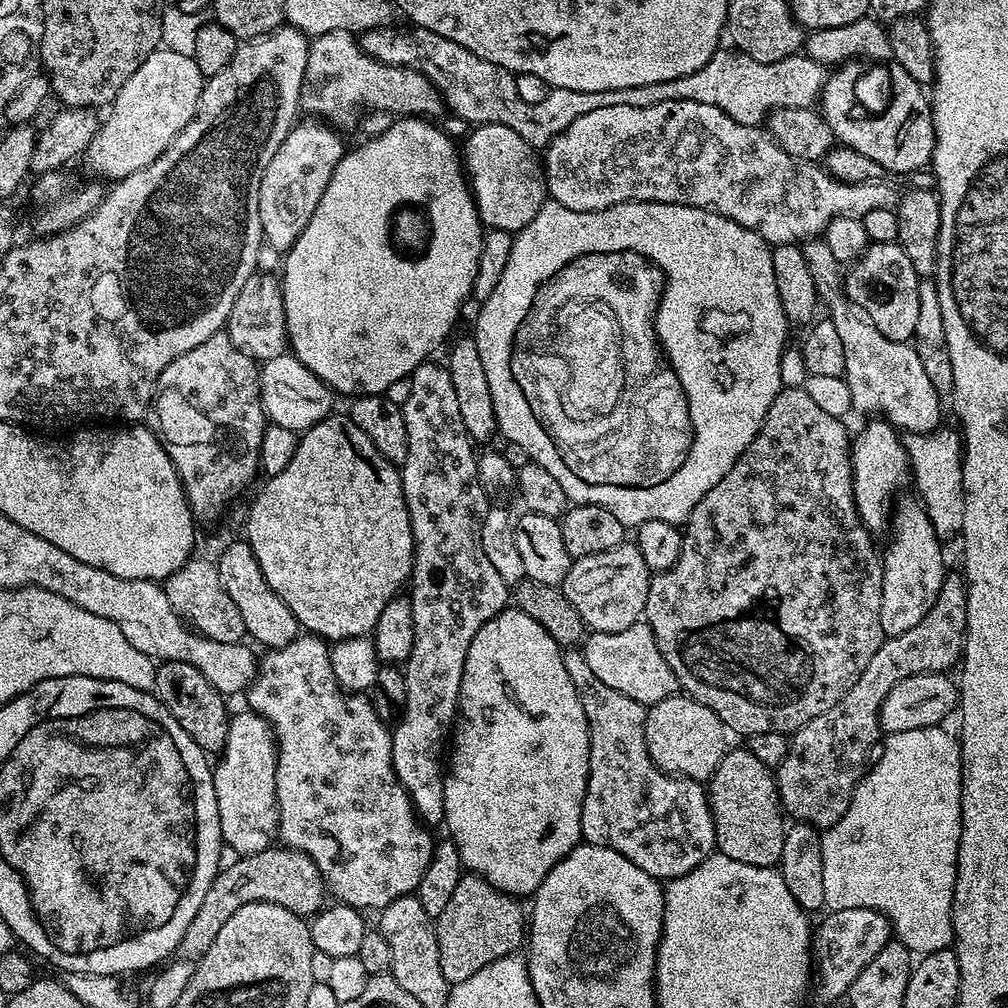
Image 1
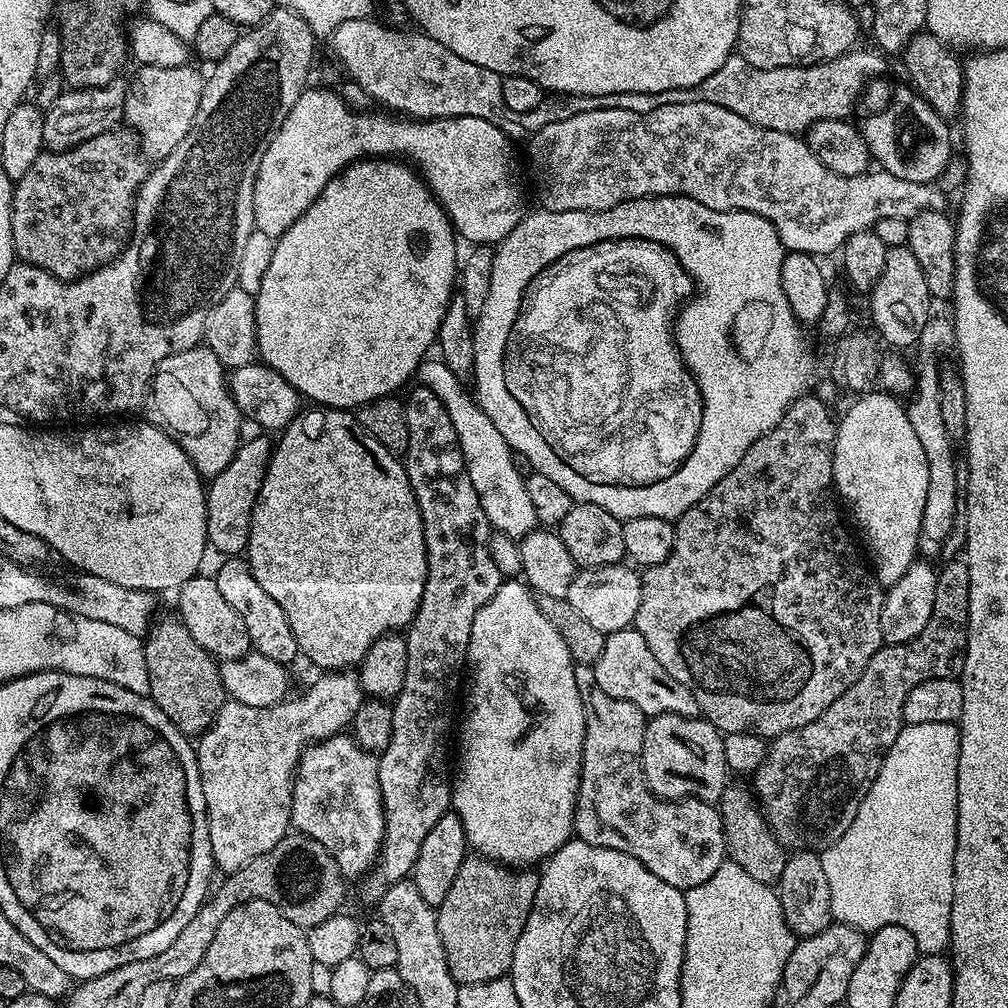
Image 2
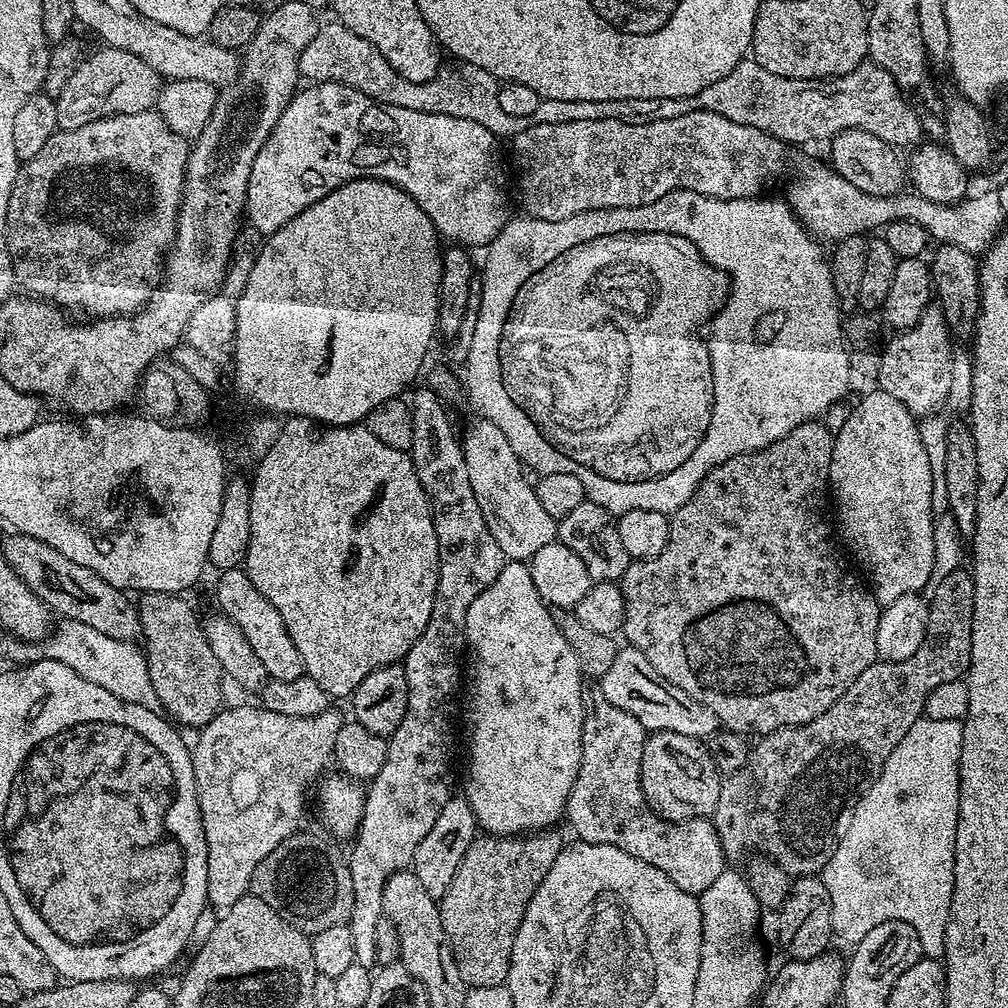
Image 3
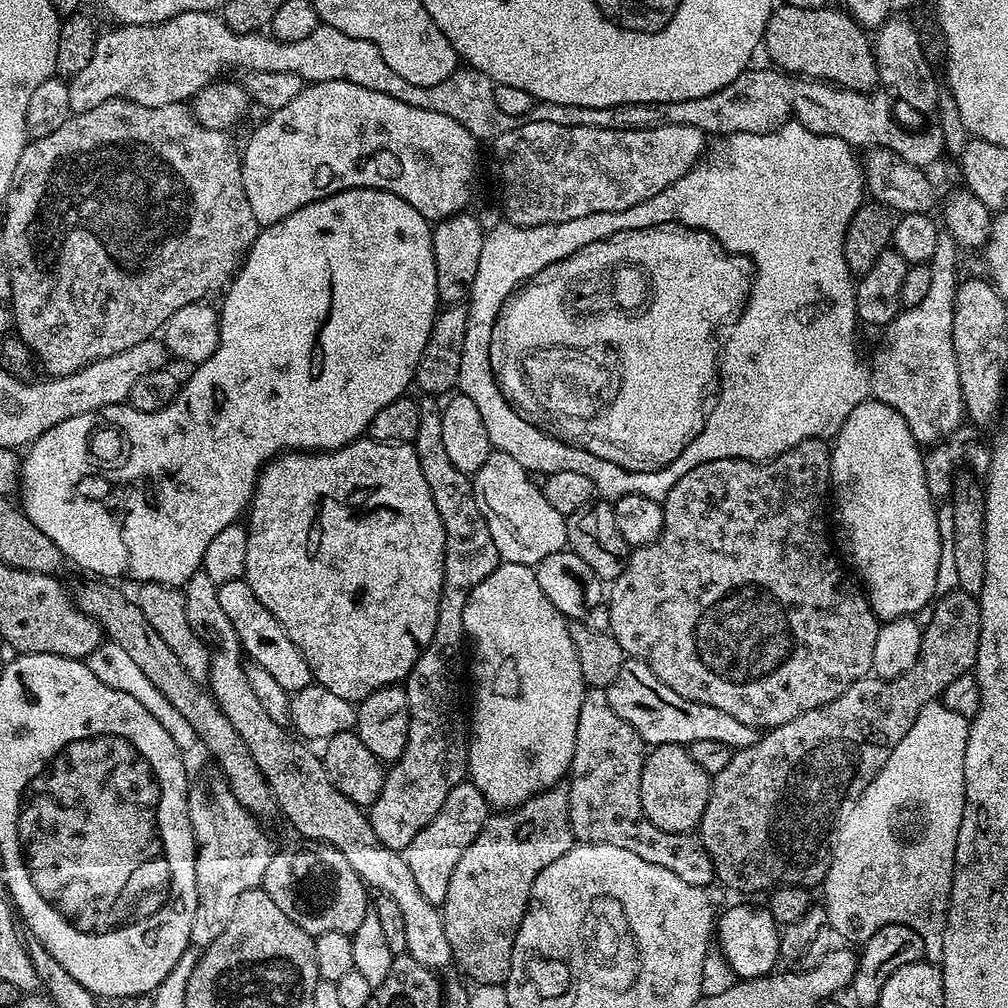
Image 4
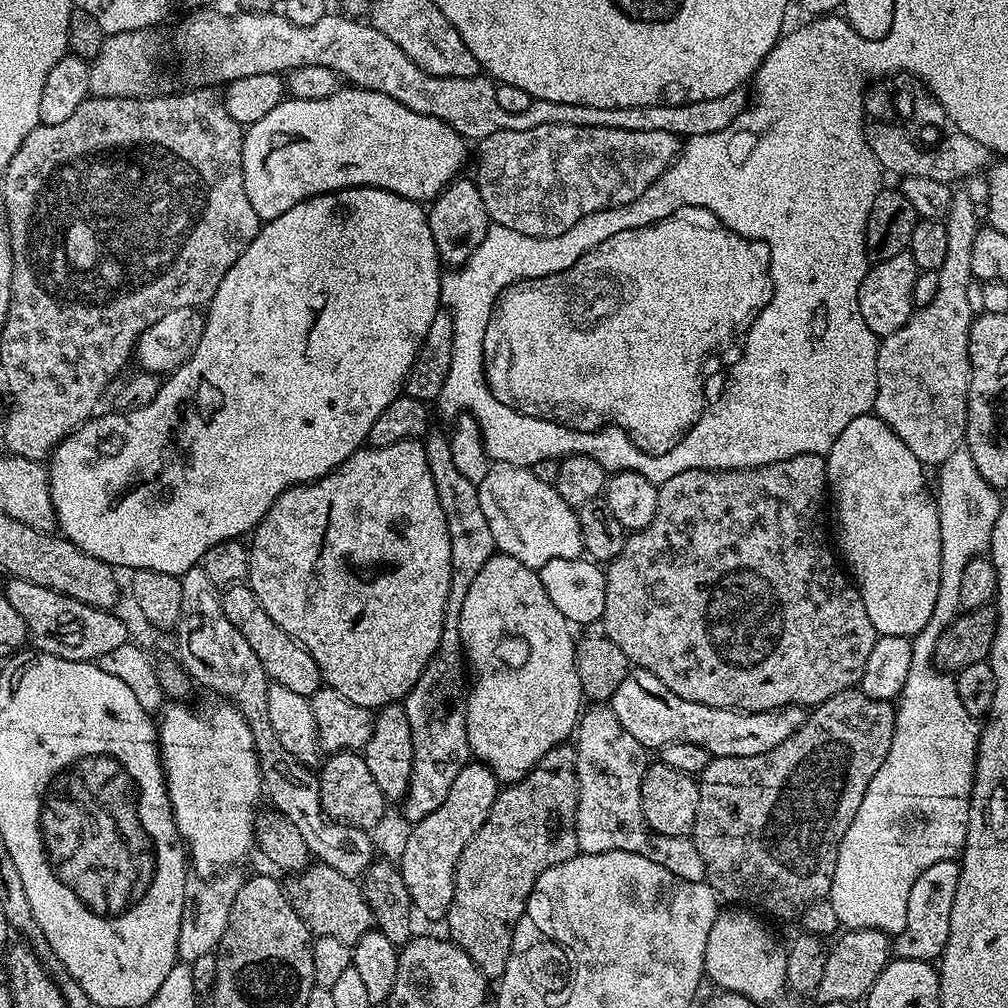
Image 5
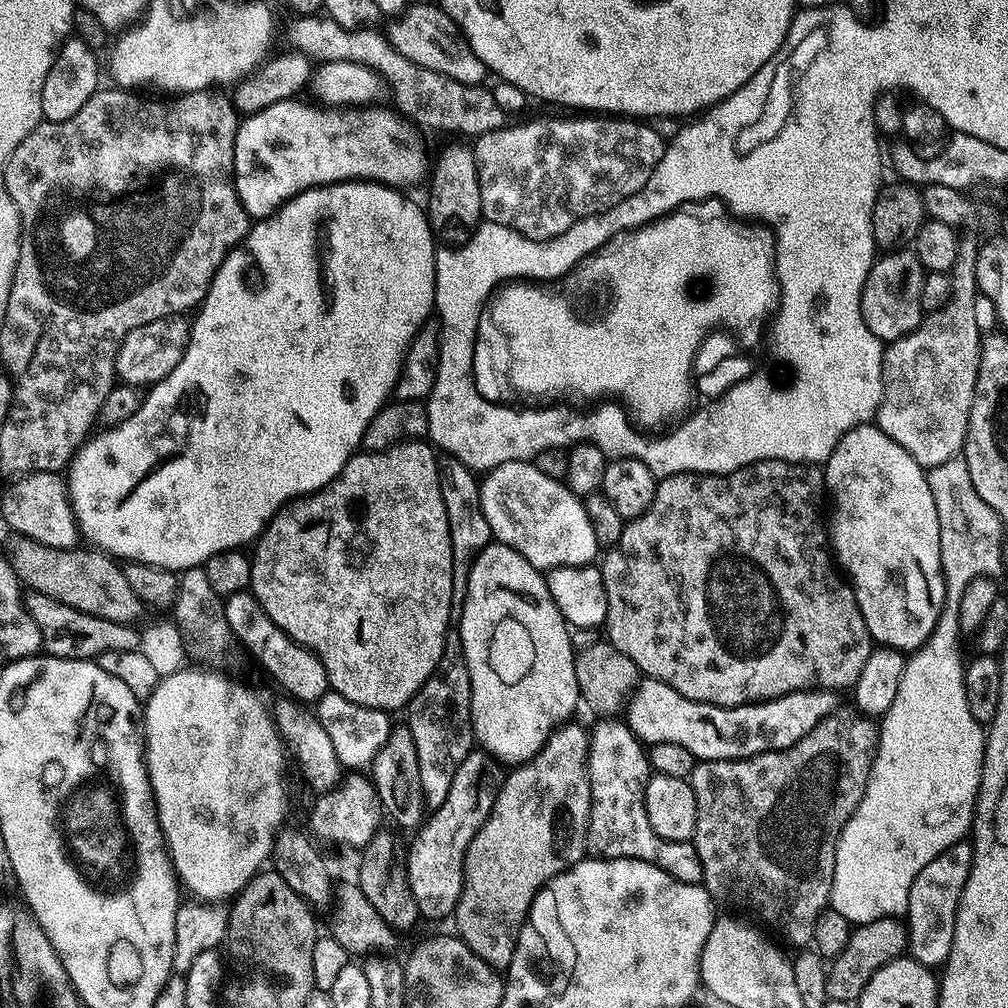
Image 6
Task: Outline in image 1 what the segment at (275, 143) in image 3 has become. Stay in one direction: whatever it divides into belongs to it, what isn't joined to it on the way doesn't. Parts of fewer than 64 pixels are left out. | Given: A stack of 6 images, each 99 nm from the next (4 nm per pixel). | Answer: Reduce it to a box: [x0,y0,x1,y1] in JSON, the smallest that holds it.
[258,118,548,254]

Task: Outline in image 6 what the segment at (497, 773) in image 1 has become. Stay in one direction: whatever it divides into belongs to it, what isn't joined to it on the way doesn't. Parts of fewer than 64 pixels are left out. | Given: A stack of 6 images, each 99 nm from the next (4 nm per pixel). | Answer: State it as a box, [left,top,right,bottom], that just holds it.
[458,542,581,766]

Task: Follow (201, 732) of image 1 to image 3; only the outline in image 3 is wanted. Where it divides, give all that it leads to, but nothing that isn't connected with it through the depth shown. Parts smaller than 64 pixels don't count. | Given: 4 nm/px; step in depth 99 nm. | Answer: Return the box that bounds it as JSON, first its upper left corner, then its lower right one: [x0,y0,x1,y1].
[138,592,226,730]

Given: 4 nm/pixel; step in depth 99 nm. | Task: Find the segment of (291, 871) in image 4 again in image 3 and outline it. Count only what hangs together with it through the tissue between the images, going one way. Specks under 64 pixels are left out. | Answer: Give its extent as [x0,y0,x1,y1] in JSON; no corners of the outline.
[248,830,354,934]

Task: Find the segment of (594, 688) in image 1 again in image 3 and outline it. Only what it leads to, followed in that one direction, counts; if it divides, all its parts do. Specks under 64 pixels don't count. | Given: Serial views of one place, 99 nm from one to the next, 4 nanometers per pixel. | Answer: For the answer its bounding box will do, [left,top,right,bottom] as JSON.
[566,686,726,892]

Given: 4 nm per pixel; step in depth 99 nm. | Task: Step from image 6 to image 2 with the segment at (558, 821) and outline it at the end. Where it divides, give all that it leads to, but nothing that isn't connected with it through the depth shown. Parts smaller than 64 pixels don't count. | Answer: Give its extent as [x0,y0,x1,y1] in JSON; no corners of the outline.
[436,854,539,984]

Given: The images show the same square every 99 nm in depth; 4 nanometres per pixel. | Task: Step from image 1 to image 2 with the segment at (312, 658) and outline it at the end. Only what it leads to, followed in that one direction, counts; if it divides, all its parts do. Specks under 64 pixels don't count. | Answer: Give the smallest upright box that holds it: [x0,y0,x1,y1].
[292,734,384,878]

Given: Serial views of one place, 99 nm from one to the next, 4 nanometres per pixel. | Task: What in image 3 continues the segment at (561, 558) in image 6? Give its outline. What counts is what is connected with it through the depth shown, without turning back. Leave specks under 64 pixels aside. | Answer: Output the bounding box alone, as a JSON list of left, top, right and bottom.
[462,417,558,562]

